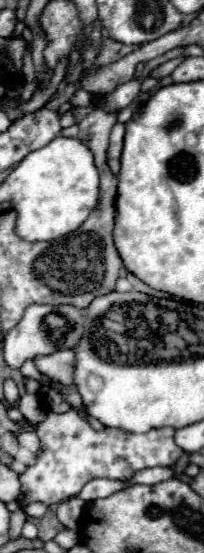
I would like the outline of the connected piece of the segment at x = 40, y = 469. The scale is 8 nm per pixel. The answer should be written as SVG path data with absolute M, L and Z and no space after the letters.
M52 409L46 411L46 419L36 425L36 435L40 437L40 453L36 463L30 465L20 475L20 501L24 507L28 503L40 501L44 505L62 503L70 497L76 497L80 489L92 481L94 477L106 479L130 479L134 473L148 467L172 467L180 457L182 449L174 443L174 427L152 429L144 435L128 433L122 429L104 427L102 431L94 431L86 419L78 415L78 411L70 409L66 413L56 413Z

